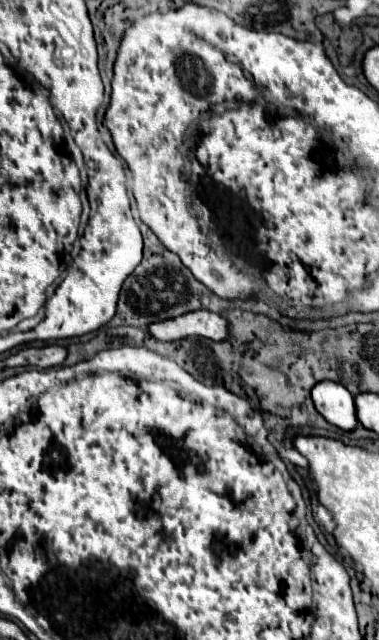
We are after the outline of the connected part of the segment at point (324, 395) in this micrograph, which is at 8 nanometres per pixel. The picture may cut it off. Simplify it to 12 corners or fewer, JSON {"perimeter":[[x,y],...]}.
{"perimeter":[[336,381],[312,389],[318,413],[346,431],[356,427],[354,397]]}

